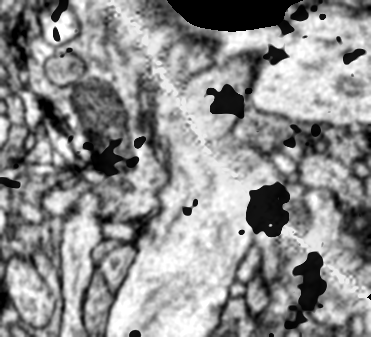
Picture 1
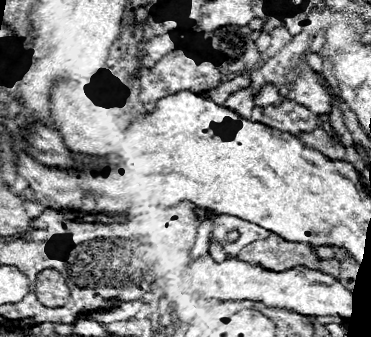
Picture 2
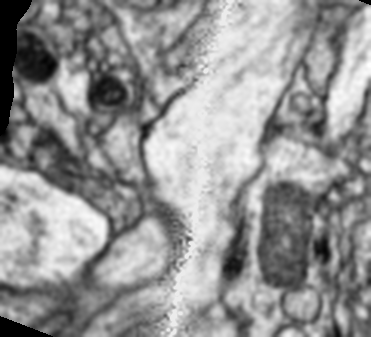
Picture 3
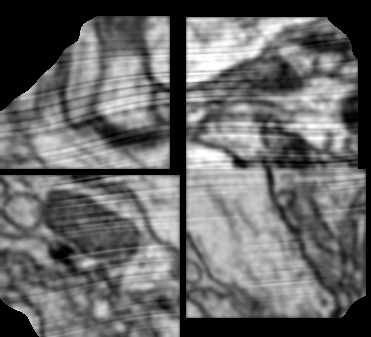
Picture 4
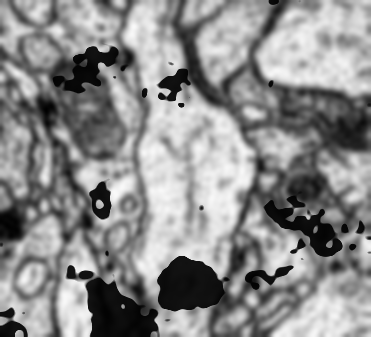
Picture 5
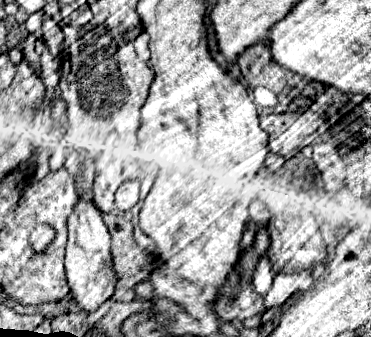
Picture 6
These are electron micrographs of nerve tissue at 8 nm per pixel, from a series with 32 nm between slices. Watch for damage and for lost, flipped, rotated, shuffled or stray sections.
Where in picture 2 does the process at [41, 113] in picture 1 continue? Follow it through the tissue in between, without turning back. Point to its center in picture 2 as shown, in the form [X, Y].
[86, 326]

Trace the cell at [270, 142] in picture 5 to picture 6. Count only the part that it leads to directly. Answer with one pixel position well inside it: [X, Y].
[289, 132]

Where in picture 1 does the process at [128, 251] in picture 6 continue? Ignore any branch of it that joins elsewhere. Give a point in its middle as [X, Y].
[97, 308]

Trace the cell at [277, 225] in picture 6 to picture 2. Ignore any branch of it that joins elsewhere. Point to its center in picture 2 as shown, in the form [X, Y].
[289, 68]

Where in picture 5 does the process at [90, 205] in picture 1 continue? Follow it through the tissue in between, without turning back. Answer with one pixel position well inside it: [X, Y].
[80, 318]

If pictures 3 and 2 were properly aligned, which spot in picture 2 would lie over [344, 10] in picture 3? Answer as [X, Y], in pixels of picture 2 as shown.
[334, 265]

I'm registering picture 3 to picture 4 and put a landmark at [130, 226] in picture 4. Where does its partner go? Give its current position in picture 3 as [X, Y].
[267, 196]

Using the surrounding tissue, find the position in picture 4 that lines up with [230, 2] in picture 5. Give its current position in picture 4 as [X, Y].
[105, 49]

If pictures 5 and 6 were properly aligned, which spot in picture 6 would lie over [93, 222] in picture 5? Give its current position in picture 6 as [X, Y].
[103, 179]

